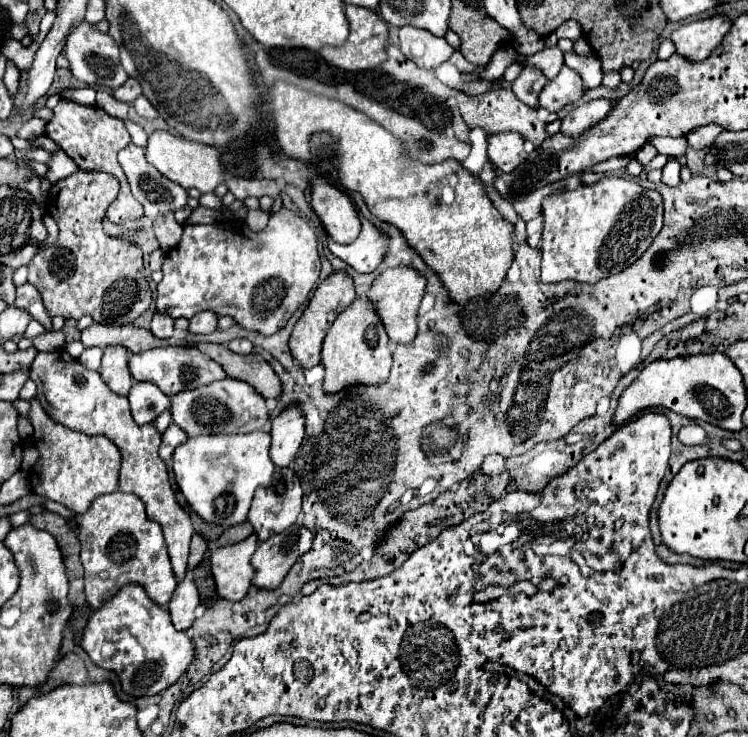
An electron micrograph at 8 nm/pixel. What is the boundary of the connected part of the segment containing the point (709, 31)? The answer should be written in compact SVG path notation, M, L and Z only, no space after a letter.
M717 15L711 19L685 23L675 29L669 39L675 45L675 53L683 55L687 61L699 63L711 55L711 51L723 41L729 29L731 21L725 15Z

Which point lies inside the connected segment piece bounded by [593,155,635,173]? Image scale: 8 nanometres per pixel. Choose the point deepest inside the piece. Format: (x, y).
(615, 163)

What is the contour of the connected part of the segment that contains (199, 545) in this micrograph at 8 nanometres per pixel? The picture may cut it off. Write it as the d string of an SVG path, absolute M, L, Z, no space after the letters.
M195 533L193 539L191 539L191 553L189 553L189 571L193 571L201 561L203 561L203 555L207 551L207 541Z

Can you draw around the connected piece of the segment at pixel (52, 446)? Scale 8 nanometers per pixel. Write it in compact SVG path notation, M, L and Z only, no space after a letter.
M37 399L31 401L31 415L33 423L33 443L39 449L41 457L37 465L29 471L31 491L65 505L69 511L81 515L89 509L91 501L97 495L113 493L119 485L119 467L121 467L121 453L117 447L101 435L85 435L79 431L71 431L61 423L55 423L39 405Z

